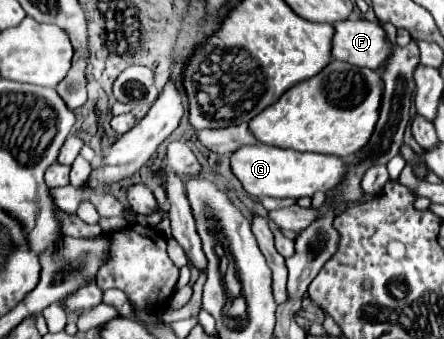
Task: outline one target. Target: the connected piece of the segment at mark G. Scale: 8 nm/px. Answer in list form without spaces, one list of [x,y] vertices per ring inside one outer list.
[[[261,142],[255,146],[243,146],[237,152],[233,152],[231,168],[251,196],[257,198],[273,196],[273,198],[295,198],[295,200],[303,196],[311,198],[315,192],[333,190],[345,180],[347,174],[347,162],[337,156],[283,150]]]

